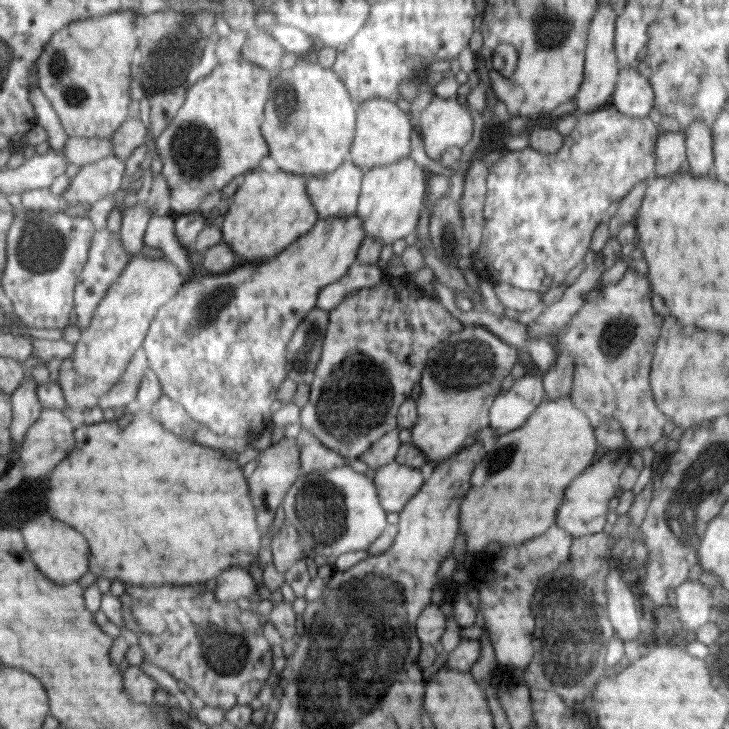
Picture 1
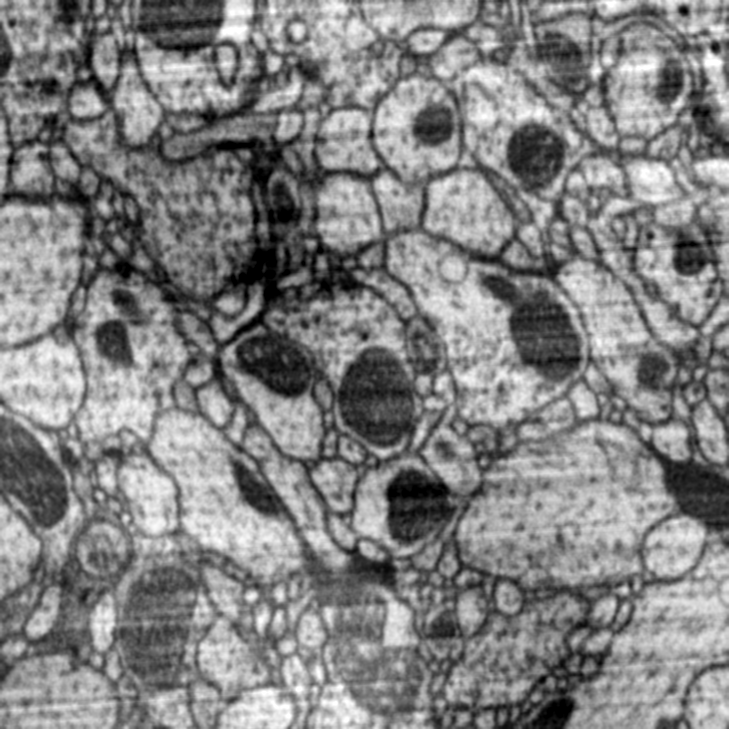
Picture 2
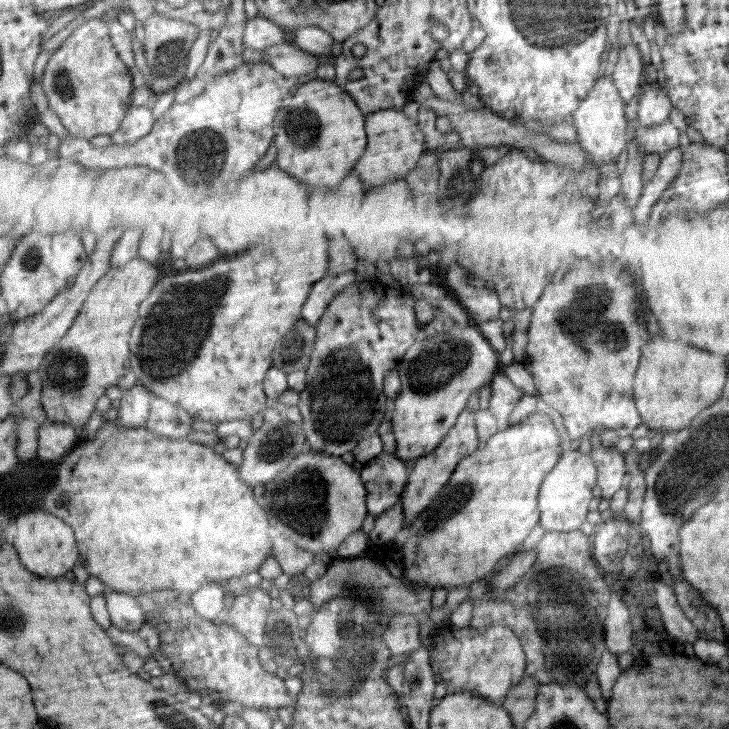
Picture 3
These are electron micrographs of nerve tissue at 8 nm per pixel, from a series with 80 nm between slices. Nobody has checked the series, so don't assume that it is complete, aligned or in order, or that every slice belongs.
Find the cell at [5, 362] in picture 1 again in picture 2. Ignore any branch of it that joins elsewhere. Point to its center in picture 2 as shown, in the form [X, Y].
[721, 392]

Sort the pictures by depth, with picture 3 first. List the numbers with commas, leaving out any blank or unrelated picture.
3, 2, 1

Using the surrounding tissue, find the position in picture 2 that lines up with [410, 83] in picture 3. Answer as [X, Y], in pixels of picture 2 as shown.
[326, 82]

